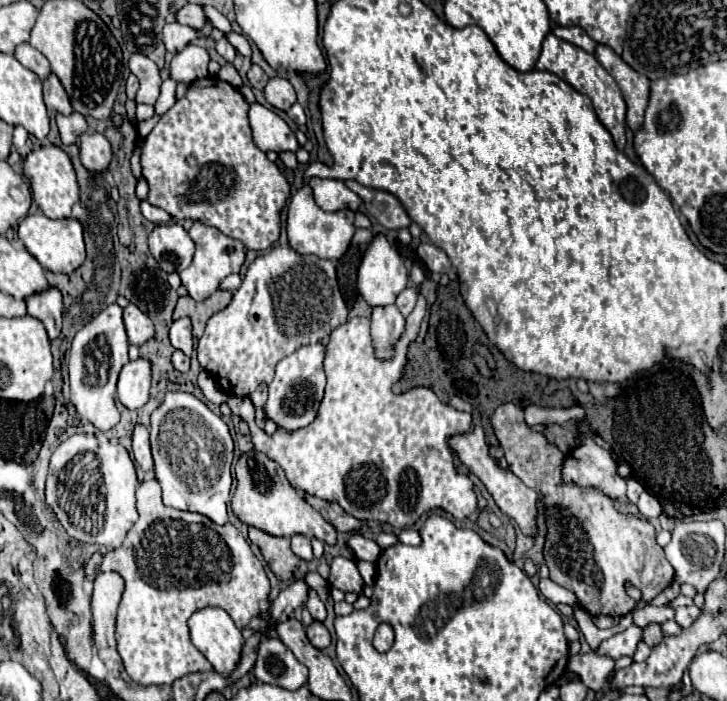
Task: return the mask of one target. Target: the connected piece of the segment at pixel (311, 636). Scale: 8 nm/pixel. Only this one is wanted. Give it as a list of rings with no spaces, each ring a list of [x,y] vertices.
[[[313,621],[305,631],[307,631],[307,639],[309,639],[317,649],[325,649],[325,647],[329,647],[329,643],[331,643],[331,635],[329,635],[329,631],[327,631],[327,627],[325,627],[323,623]]]

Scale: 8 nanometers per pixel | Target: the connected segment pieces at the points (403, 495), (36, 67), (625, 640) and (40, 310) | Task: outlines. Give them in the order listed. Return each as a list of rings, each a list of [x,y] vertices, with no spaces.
[[[419,291],[419,301],[417,301],[409,317],[406,318],[405,335],[401,337],[401,343],[399,343],[399,347],[397,347],[397,357],[395,357],[395,359],[401,361],[401,363],[397,363],[397,361],[375,361],[373,349],[371,349],[369,319],[365,319],[365,317],[353,317],[353,319],[347,319],[343,325],[339,325],[339,327],[329,335],[329,341],[327,341],[327,345],[325,345],[327,387],[325,387],[325,397],[323,397],[323,401],[321,401],[321,405],[319,405],[319,417],[317,417],[307,429],[299,429],[299,431],[295,431],[295,433],[283,433],[281,429],[277,429],[275,435],[269,437],[265,431],[261,431],[261,429],[257,427],[255,422],[255,408],[250,399],[237,395],[229,396],[227,404],[232,413],[239,416],[249,426],[254,450],[261,451],[261,453],[265,453],[269,459],[273,459],[273,461],[285,471],[285,477],[289,479],[289,483],[291,483],[295,489],[307,491],[307,493],[317,495],[317,497],[321,497],[321,499],[325,499],[325,501],[339,503],[347,515],[355,517],[355,519],[359,519],[359,521],[383,521],[383,523],[389,523],[389,525],[393,525],[393,527],[397,527],[397,529],[411,527],[425,511],[431,511],[431,509],[437,509],[437,507],[445,509],[445,511],[451,513],[455,519],[465,519],[465,517],[469,517],[469,515],[477,509],[477,495],[475,495],[475,491],[473,491],[473,483],[471,483],[469,477],[463,477],[463,475],[459,475],[459,473],[455,471],[455,465],[453,465],[453,451],[451,451],[451,447],[449,447],[449,443],[447,443],[449,437],[459,435],[459,433],[467,433],[467,431],[471,429],[471,415],[465,413],[465,411],[459,411],[459,409],[455,409],[455,407],[451,407],[451,405],[441,403],[441,401],[437,399],[437,395],[435,395],[431,389],[427,389],[427,387],[415,387],[415,389],[411,389],[411,391],[407,391],[407,393],[403,393],[403,395],[395,395],[393,389],[391,389],[391,387],[397,383],[397,369],[403,369],[403,367],[405,367],[405,359],[407,359],[409,345],[417,339],[419,325],[421,325],[423,317],[425,317],[425,311],[427,311],[427,301],[425,301],[425,297],[423,297],[421,291]]]
[[[21,43],[21,45],[17,45],[13,55],[15,55],[15,59],[17,59],[23,67],[31,69],[31,71],[37,73],[41,79],[47,77],[47,73],[51,73],[51,69],[49,69],[49,61],[43,57],[43,53],[39,53],[39,51],[37,51],[35,47],[31,47],[29,43]]]
[[[631,625],[627,631],[617,633],[617,635],[609,637],[609,639],[605,639],[605,641],[601,643],[601,647],[599,647],[597,653],[609,655],[609,657],[613,657],[613,659],[619,659],[619,657],[623,657],[623,655],[633,657],[639,641],[643,641],[643,629],[637,627],[637,625]]]
[[[53,287],[47,289],[47,293],[35,293],[35,297],[27,299],[27,315],[39,319],[45,325],[49,339],[57,339],[63,325],[61,293]]]

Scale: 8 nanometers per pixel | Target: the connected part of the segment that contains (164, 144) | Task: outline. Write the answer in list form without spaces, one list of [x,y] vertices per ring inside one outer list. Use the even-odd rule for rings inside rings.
[[[217,77],[193,81],[185,95],[159,117],[153,131],[143,139],[141,169],[149,185],[147,201],[153,207],[167,211],[173,219],[193,219],[213,225],[227,237],[241,241],[245,249],[261,251],[279,239],[281,209],[291,195],[291,187],[279,167],[253,143],[247,109],[249,103],[233,85]]]

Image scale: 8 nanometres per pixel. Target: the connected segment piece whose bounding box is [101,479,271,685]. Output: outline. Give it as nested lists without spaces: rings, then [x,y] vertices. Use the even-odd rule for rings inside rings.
[[[147,479],[137,487],[137,509],[139,519],[129,529],[123,545],[105,553],[101,571],[117,571],[125,579],[125,593],[117,613],[117,649],[129,677],[139,685],[171,685],[183,675],[213,669],[203,653],[191,645],[187,617],[191,617],[195,609],[203,609],[203,605],[219,605],[231,615],[239,629],[243,629],[253,617],[269,621],[271,585],[261,561],[253,555],[237,527],[231,523],[217,525],[201,513],[179,511],[163,505],[157,479]]]

